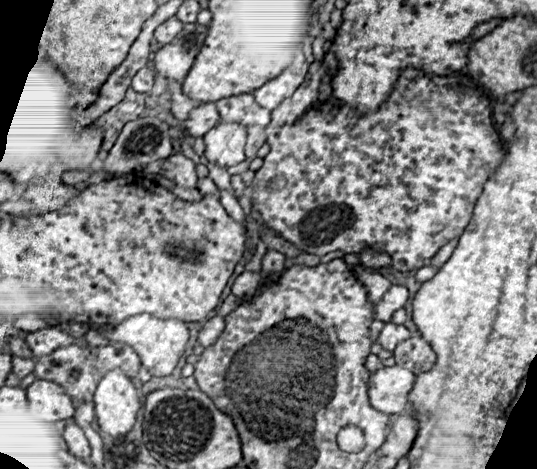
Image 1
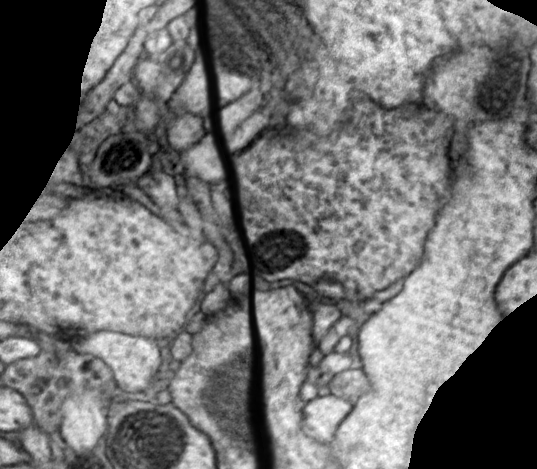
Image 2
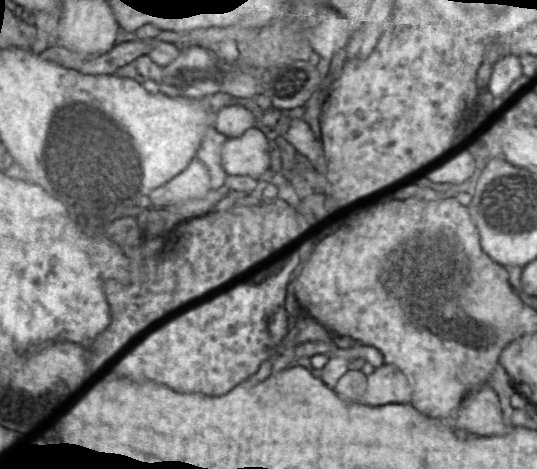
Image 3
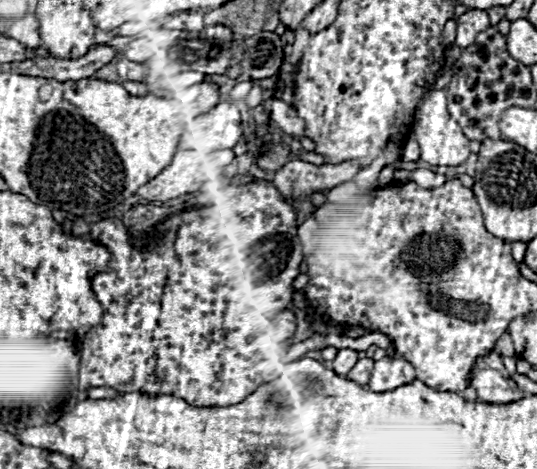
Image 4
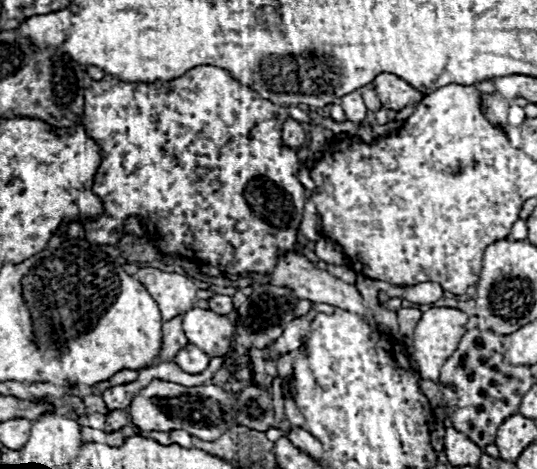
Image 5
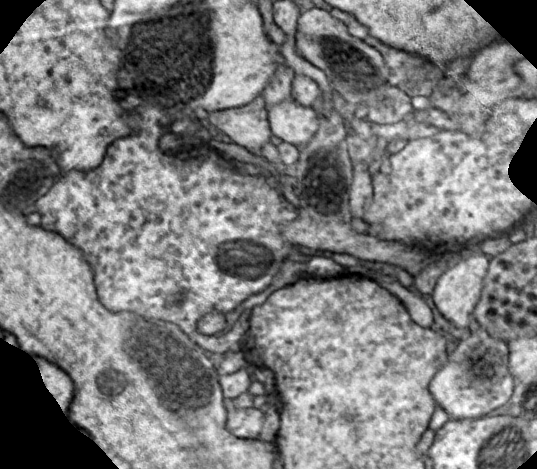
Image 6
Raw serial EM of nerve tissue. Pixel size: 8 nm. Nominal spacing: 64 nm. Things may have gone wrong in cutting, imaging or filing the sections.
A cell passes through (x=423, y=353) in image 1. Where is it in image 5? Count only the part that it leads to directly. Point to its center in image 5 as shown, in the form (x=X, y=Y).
(x=371, y=98)

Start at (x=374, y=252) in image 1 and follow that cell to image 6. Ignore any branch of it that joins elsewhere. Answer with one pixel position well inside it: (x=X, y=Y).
(x=210, y=325)

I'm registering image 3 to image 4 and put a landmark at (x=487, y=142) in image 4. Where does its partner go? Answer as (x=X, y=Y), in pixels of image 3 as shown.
(x=492, y=164)

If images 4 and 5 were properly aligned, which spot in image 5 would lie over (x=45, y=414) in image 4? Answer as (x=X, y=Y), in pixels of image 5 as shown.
(x=52, y=49)

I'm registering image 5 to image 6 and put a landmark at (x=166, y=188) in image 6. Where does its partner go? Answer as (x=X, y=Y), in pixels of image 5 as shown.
(x=163, y=192)

